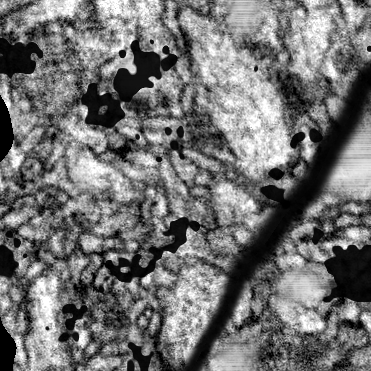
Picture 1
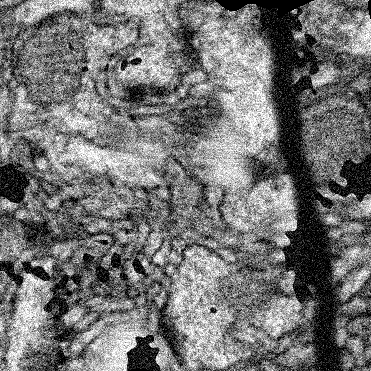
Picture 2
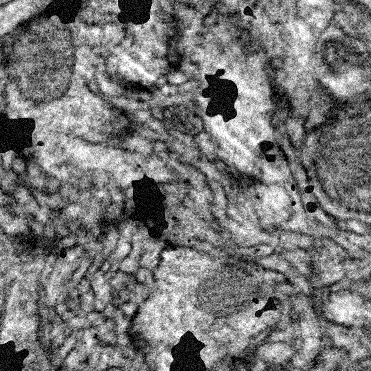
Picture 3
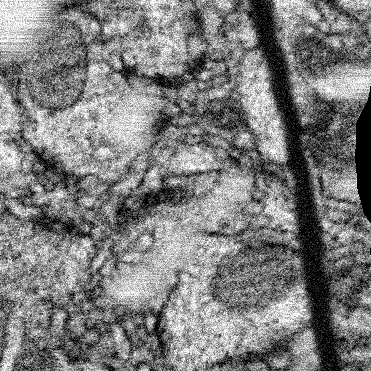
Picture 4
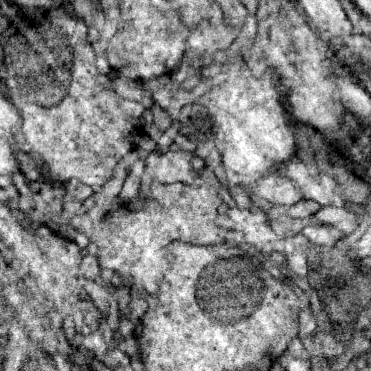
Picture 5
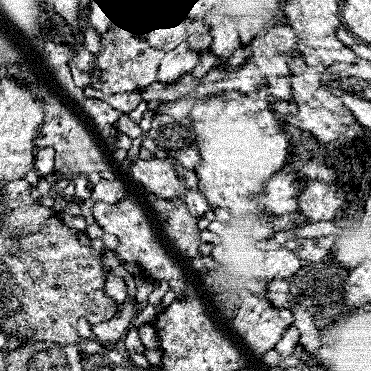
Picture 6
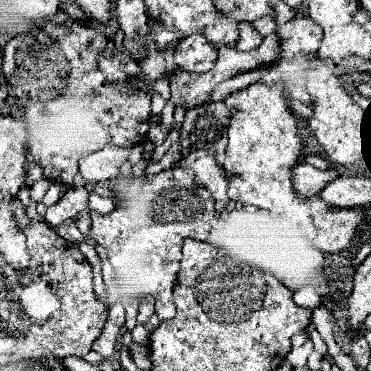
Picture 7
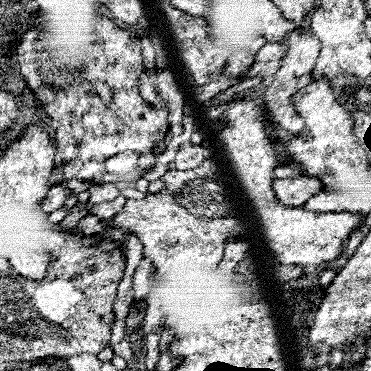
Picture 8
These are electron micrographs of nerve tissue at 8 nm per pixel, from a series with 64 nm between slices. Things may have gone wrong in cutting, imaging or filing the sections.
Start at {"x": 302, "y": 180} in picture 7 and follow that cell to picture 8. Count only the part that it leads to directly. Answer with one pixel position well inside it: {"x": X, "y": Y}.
{"x": 293, "y": 192}

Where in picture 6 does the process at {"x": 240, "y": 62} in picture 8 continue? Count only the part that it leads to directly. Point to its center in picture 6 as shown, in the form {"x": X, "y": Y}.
{"x": 225, "y": 41}

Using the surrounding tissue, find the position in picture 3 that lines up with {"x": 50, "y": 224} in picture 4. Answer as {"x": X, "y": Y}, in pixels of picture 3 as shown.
{"x": 37, "y": 239}

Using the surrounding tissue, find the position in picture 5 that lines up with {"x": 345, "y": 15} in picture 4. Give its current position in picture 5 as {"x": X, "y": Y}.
{"x": 367, "y": 16}

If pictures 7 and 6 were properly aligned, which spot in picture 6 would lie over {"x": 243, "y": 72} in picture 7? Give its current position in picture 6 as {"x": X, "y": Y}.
{"x": 224, "y": 84}

